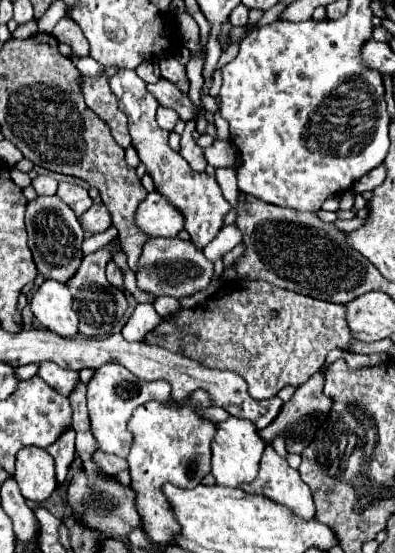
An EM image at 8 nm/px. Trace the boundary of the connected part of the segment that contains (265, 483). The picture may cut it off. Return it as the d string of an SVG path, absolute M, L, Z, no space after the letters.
M267 445L263 451L259 475L255 481L241 485L241 489L247 493L261 493L277 503L287 505L301 519L315 517L311 489L301 481L297 469L291 469L285 457L277 455L271 445Z

